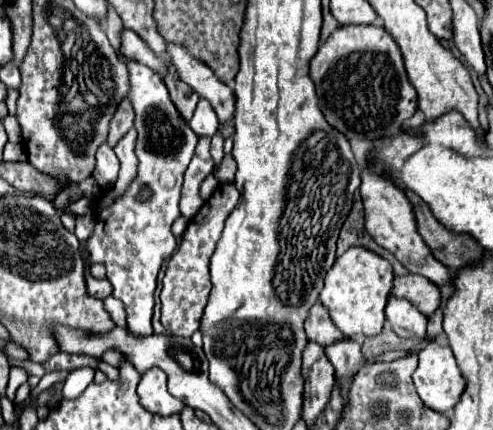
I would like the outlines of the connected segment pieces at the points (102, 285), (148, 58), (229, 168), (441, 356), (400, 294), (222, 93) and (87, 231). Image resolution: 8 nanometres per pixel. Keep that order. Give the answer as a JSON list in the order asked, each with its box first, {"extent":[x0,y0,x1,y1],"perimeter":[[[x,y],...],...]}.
[{"extent":[85,268,112,300],"perimeter":[[[89,268],[85,270],[86,284],[88,284],[88,294],[94,298],[104,300],[106,296],[112,294],[112,284],[108,280],[96,280],[90,276]]]},{"extent":[122,30,166,76],"perimeter":[[[122,30],[122,54],[126,54],[128,58],[134,58],[146,66],[150,66],[152,70],[156,70],[160,76],[164,76],[166,66],[162,66],[164,62],[160,62],[150,50],[148,46],[144,46],[144,42],[138,38],[138,34],[132,34],[132,30]]]},{"extent":[214,154,237,182],"perimeter":[[[226,154],[218,167],[218,170],[214,172],[215,178],[220,182],[233,182],[237,171],[237,164],[231,154]]]},{"extent":[412,342,466,414],"perimeter":[[[430,342],[418,354],[418,368],[416,368],[412,380],[414,380],[416,392],[422,398],[422,402],[428,408],[432,408],[432,410],[436,410],[440,414],[448,414],[456,406],[456,402],[460,400],[460,394],[464,392],[464,386],[466,386],[466,382],[462,378],[462,372],[460,372],[460,368],[456,364],[456,358],[454,358],[454,354],[450,350],[450,346],[440,346],[436,342]]]},{"extent":[392,274,440,316],"perimeter":[[[406,274],[406,276],[394,278],[392,296],[412,302],[424,316],[430,316],[440,306],[438,286],[434,282],[430,282],[428,278],[416,276],[416,274]]]},{"extent":[168,44,236,124],"perimeter":[[[168,44],[168,52],[172,56],[172,64],[176,66],[180,78],[200,96],[206,98],[220,124],[226,124],[234,118],[236,112],[236,94],[230,86],[222,84],[208,66],[200,64],[200,60],[192,58],[184,48],[176,44]]]},{"extent":[74,214,96,241],"perimeter":[[[86,214],[76,217],[76,225],[74,234],[79,241],[87,240],[93,232],[96,217],[94,214]]]}]

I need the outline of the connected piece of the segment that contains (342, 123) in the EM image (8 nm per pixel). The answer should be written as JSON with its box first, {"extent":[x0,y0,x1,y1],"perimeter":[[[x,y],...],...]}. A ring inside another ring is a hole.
{"extent":[310,24,418,140],"perimeter":[[[374,24],[368,26],[340,26],[336,28],[328,40],[318,48],[316,56],[310,60],[310,76],[316,84],[316,94],[320,100],[320,110],[330,126],[342,132],[348,140],[352,138],[366,138],[374,140],[380,136],[390,138],[398,136],[406,120],[410,120],[418,108],[416,90],[408,82],[400,48],[392,40],[392,36]]]}

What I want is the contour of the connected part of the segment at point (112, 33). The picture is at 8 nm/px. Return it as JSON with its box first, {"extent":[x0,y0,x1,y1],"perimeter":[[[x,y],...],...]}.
{"extent":[106,3,123,53],"perimeter":[[[108,3],[108,16],[107,16],[107,25],[106,25],[106,34],[108,36],[111,45],[115,49],[117,53],[119,53],[121,40],[120,40],[120,32],[123,28],[123,22],[121,18],[118,16],[116,11],[110,4]]]}

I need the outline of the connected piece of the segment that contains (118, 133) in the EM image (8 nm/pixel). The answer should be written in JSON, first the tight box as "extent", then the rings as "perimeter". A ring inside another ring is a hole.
{"extent":[108,98,134,146],"perimeter":[[[128,98],[120,102],[120,106],[114,112],[114,118],[110,120],[110,134],[108,134],[108,144],[114,146],[134,124],[134,110]]]}

